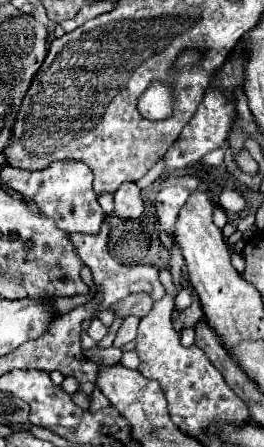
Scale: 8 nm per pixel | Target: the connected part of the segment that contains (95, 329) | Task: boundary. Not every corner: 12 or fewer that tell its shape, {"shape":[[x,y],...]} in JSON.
{"shape":[[98,318],[92,320],[88,334],[94,340],[102,340],[108,334]]}

